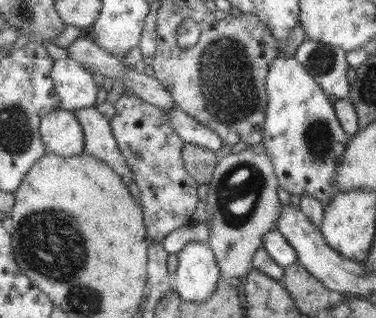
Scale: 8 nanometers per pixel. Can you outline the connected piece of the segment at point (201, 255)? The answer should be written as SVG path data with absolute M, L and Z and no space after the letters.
M188 242L177 256L175 292L178 297L186 302L206 302L213 296L221 278L221 270L209 244Z

